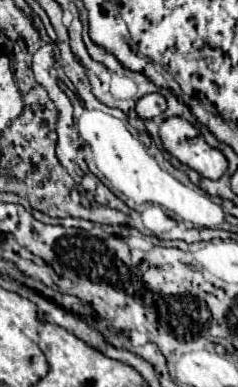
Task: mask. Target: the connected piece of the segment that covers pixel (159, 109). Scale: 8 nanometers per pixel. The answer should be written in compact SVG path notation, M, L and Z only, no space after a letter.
M149 93L137 101L137 115L141 119L159 119L165 111L165 97L161 93Z

